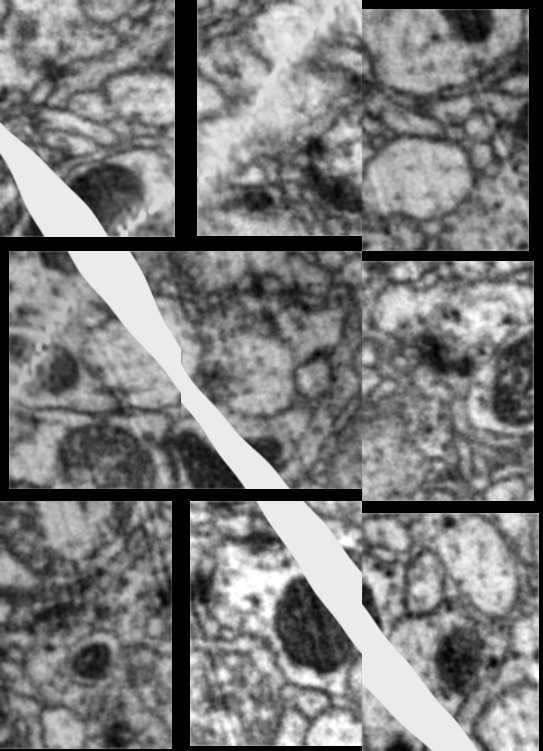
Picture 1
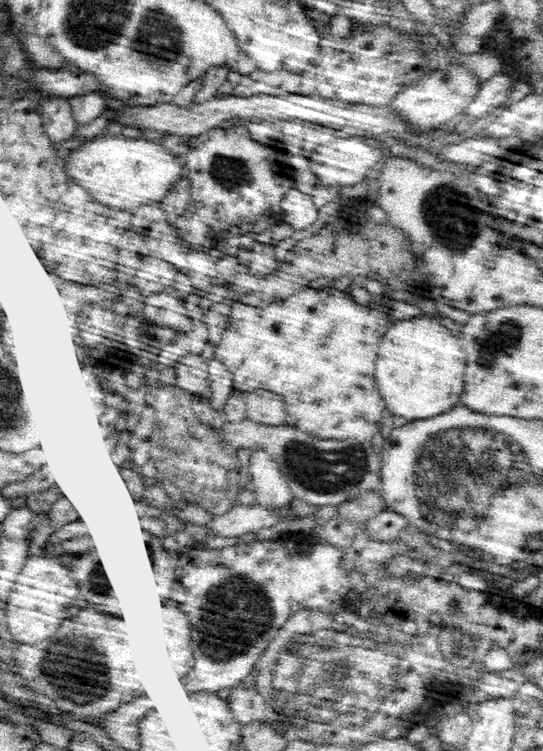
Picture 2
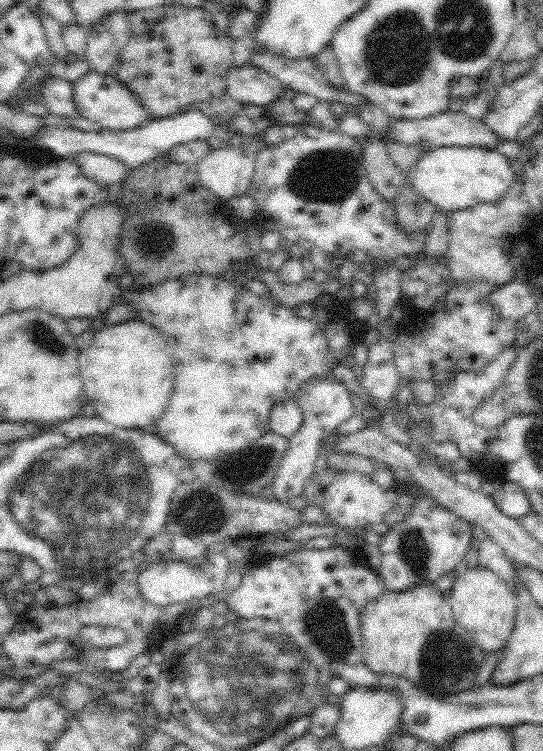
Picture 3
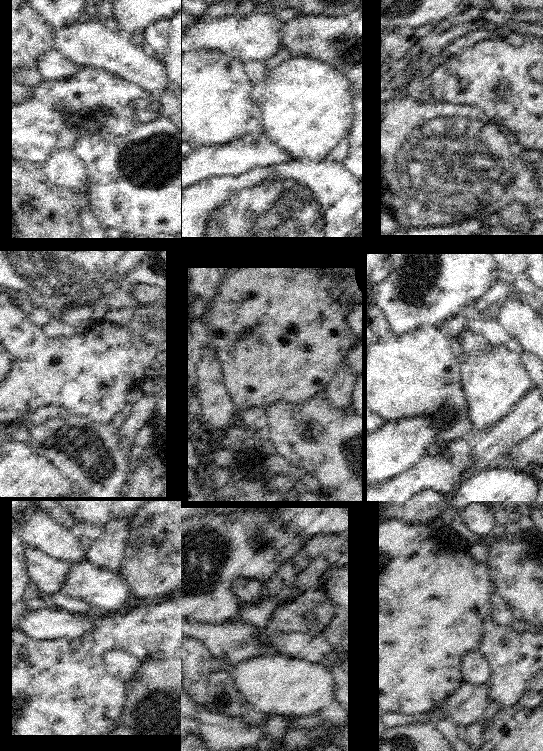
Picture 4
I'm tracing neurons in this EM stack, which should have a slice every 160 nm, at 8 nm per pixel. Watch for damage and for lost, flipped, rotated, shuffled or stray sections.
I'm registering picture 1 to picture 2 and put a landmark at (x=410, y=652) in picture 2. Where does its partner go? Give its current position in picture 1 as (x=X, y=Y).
(x=142, y=664)

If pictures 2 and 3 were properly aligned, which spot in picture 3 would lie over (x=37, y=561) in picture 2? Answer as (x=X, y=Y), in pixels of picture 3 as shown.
(x=478, y=550)

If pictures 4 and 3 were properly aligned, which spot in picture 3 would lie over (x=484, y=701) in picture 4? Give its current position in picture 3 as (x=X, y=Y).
(x=286, y=451)

